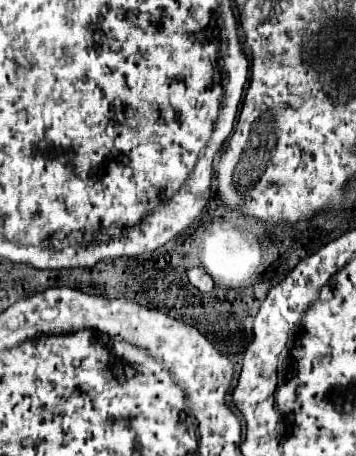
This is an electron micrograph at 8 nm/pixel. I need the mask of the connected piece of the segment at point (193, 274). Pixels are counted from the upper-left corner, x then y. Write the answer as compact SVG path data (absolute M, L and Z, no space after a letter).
M202 267L188 269L188 279L190 279L190 283L192 283L196 289L200 289L202 293L208 293L208 291L214 289L214 281L212 281L212 277L210 277Z

